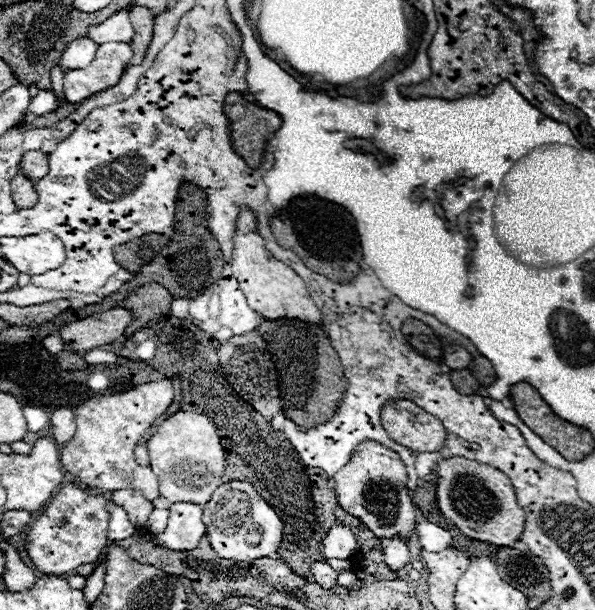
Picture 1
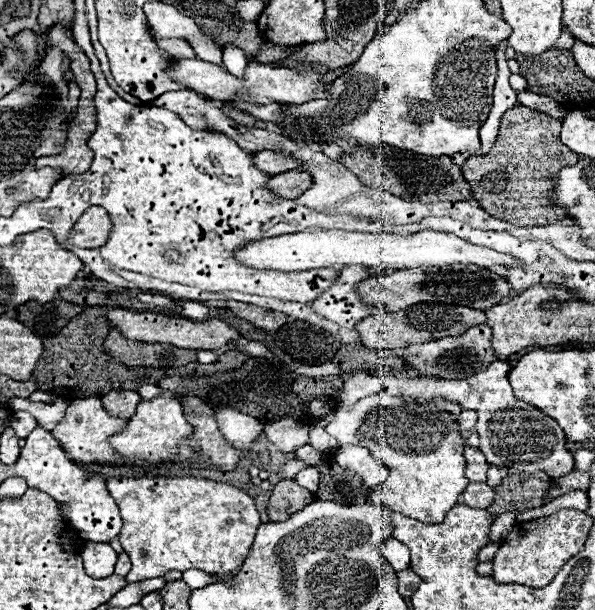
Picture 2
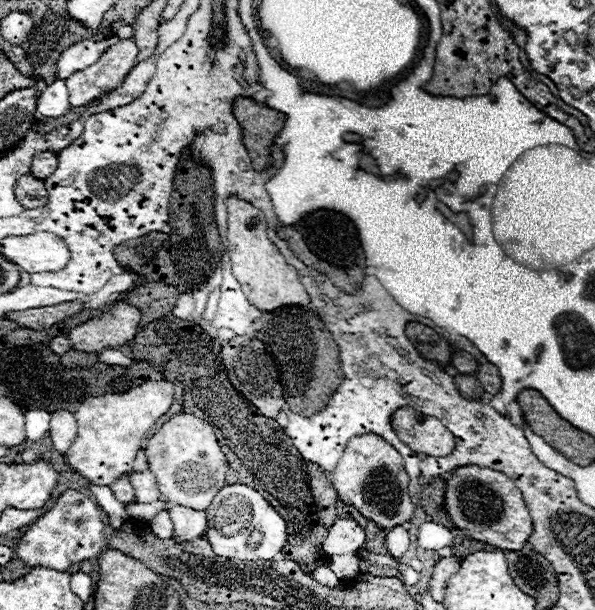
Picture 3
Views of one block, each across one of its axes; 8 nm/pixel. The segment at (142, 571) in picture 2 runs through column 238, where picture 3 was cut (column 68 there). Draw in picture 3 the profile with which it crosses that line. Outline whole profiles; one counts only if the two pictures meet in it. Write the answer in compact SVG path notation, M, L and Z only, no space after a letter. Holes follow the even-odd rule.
M64 490L52 510L38 518L24 532L16 546L16 556L30 566L44 566L52 570L68 570L72 564L96 558L106 548L104 522L100 506L76 490Z

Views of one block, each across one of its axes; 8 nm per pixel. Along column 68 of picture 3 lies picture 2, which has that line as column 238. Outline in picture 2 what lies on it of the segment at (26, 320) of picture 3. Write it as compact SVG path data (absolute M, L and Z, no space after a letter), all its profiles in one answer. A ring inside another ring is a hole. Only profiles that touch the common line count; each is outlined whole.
M232 300L232 302L226 304L226 308L232 310L238 318L252 322L256 328L266 330L266 332L276 332L288 322L286 314L274 312L274 310L266 310L266 308L260 308L260 306L254 306L254 304L244 304L244 302Z

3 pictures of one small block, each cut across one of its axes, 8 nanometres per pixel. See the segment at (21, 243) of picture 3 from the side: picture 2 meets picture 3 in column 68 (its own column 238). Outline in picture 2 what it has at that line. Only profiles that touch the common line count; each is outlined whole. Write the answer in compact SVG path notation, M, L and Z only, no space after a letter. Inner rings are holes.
M318 230L318 232L296 232L276 238L258 240L246 244L236 252L236 258L250 268L272 268L282 272L298 272L310 268L342 268L350 264L364 266L390 266L396 270L414 266L450 266L450 264L476 264L482 268L490 266L520 266L522 262L510 254L502 254L490 248L470 244L454 234L422 230L416 234L366 234L366 232L342 232L342 230Z

